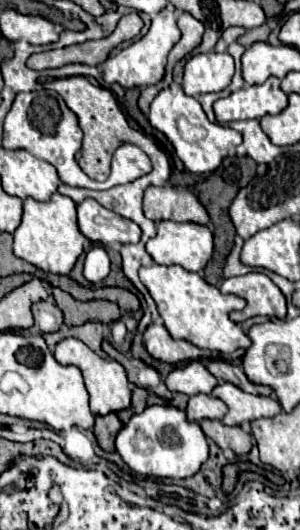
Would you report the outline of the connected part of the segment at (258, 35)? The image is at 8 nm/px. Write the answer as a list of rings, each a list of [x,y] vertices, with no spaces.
[[[262,24],[262,26],[258,26],[258,28],[246,30],[246,34],[238,38],[238,42],[248,48],[248,46],[254,44],[254,42],[260,42],[260,40],[264,42],[264,40],[268,40],[268,34],[270,34],[270,26],[268,26],[268,24]]]

